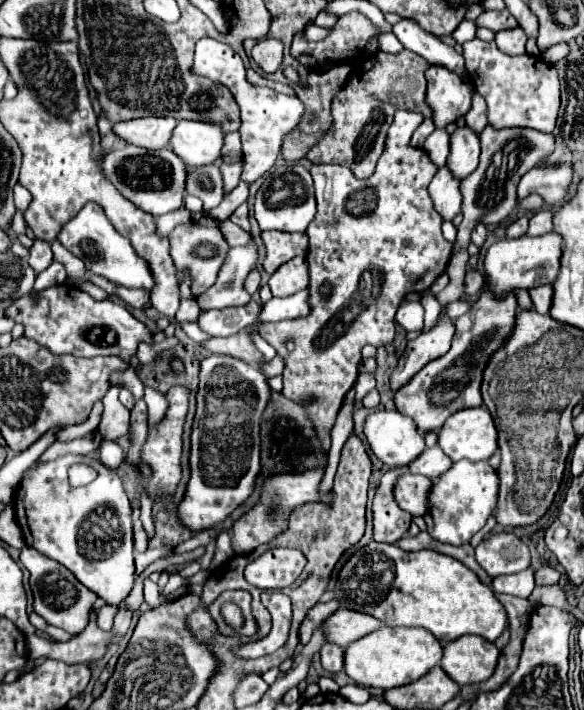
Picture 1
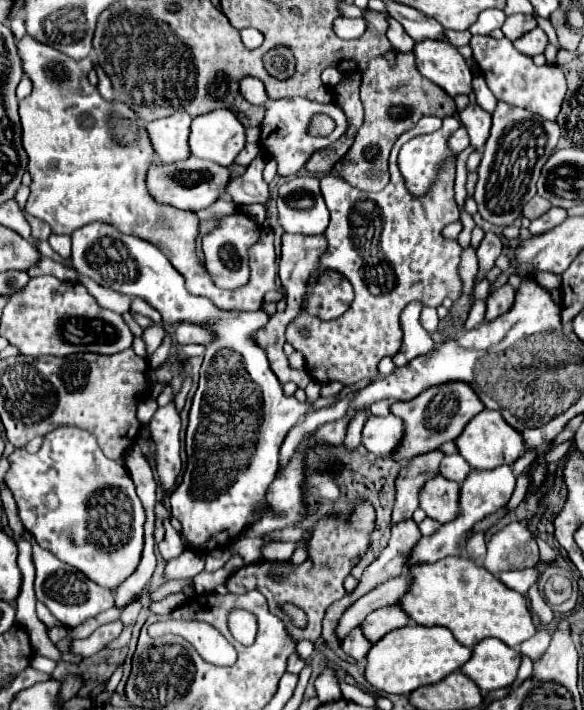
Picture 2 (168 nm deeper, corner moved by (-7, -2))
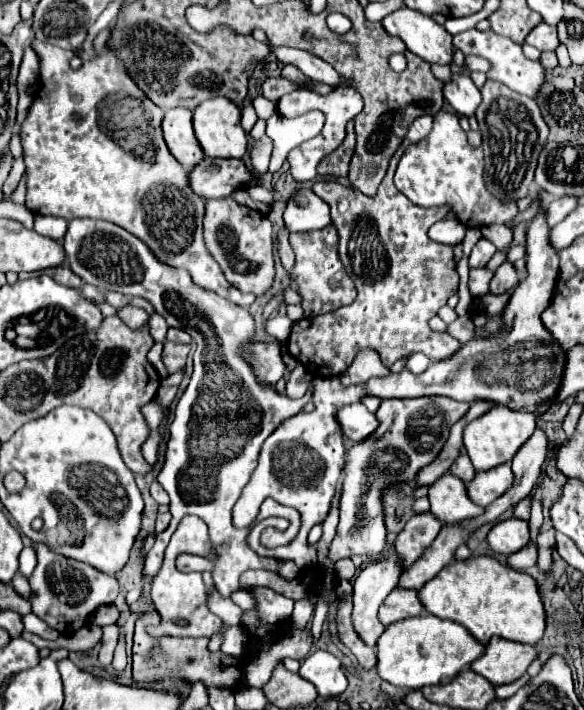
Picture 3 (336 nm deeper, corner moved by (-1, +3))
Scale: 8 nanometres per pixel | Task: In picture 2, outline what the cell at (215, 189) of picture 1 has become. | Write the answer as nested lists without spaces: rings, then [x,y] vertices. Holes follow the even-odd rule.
[[[263,152],[257,154],[257,158],[249,164],[247,172],[241,176],[231,176],[225,192],[231,196],[231,200],[239,206],[253,204],[253,202],[267,202],[269,198],[269,188],[261,178],[261,170],[267,164],[267,158]]]

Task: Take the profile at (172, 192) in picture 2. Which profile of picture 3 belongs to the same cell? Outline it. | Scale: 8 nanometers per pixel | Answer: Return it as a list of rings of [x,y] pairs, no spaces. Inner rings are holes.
[[[205,157],[191,175],[191,187],[203,199],[223,199],[237,189],[247,189],[257,185],[255,173],[243,163],[243,159],[215,159]]]

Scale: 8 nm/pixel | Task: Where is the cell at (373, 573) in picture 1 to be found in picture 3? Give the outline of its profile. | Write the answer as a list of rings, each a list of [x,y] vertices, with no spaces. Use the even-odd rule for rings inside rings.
[[[475,557],[465,561],[453,561],[431,583],[419,591],[425,609],[439,619],[449,619],[461,623],[469,633],[481,641],[489,643],[491,637],[503,637],[517,643],[535,645],[547,627],[545,607],[537,581],[523,571],[515,571],[495,557]]]

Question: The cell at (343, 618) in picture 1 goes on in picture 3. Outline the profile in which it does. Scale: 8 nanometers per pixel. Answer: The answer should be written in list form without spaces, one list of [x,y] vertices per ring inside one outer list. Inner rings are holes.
[[[395,587],[387,599],[383,601],[383,607],[379,609],[379,621],[383,625],[391,625],[395,621],[421,615],[425,611],[423,603],[419,601],[419,591]]]

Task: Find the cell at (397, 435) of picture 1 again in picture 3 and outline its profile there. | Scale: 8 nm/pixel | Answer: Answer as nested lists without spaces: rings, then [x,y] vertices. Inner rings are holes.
[[[351,403],[337,411],[337,423],[347,439],[359,441],[371,435],[371,431],[375,431],[379,421],[375,419],[373,413],[367,411],[363,403]]]

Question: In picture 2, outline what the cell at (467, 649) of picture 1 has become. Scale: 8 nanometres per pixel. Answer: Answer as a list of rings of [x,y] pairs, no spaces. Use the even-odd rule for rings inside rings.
[[[485,638],[473,646],[473,654],[461,666],[461,672],[469,676],[483,694],[487,694],[513,684],[519,664],[521,658],[517,650],[501,644],[501,640]]]

